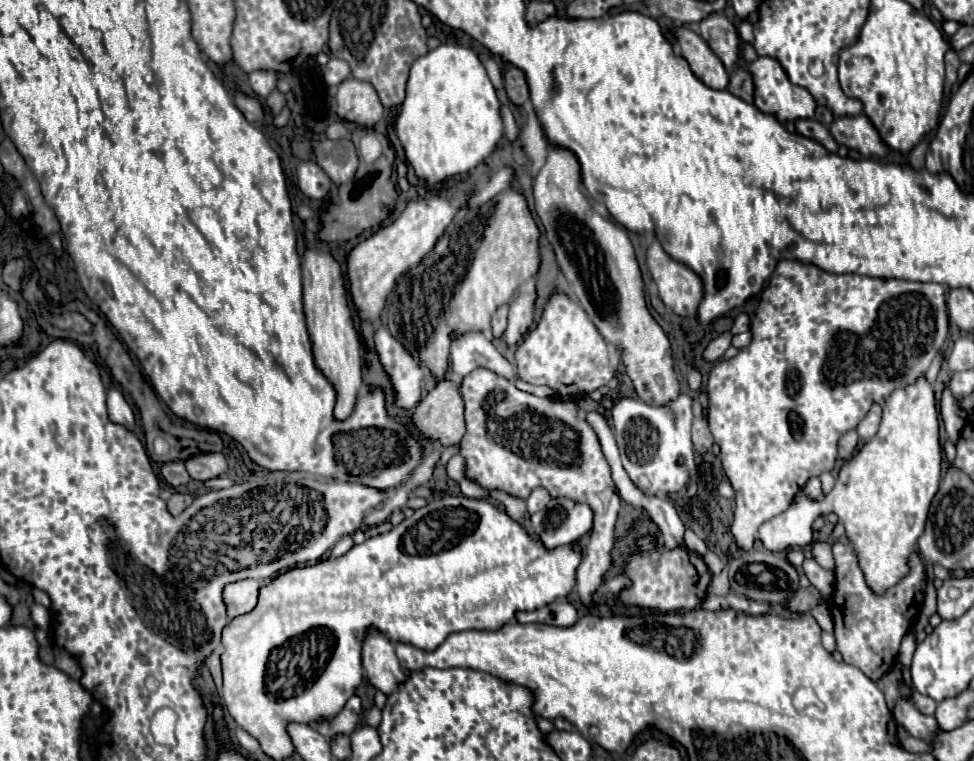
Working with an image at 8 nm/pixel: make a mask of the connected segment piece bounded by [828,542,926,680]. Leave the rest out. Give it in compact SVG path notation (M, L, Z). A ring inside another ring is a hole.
M836 542L832 546L836 560L836 584L832 602L828 602L832 618L834 618L834 636L838 644L838 652L842 654L846 664L860 668L870 680L880 680L886 672L892 670L894 658L898 656L898 648L902 638L912 628L914 620L920 614L924 602L924 586L926 586L926 570L920 556L914 552L908 558L908 574L884 594L876 594L864 580L862 568L858 564L858 556L850 544Z

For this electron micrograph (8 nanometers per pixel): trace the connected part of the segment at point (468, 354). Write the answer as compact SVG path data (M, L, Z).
M466 332L456 336L450 344L452 370L460 376L468 376L476 368L492 370L508 380L518 380L514 366L498 354L492 340L482 332Z

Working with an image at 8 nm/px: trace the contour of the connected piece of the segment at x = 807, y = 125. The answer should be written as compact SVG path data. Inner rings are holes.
M796 120L796 130L798 130L798 134L802 134L802 136L806 136L806 138L810 138L810 140L820 142L828 152L836 152L836 150L838 150L838 144L836 144L836 140L830 136L828 128L822 126L822 124L816 122L816 120Z

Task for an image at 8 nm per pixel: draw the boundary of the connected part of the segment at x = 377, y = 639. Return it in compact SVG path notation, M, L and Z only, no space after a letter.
M370 628L364 636L362 666L366 670L368 680L384 694L394 692L398 688L398 684L406 680L406 676L400 668L400 662L396 660L390 638L384 636L376 628Z

